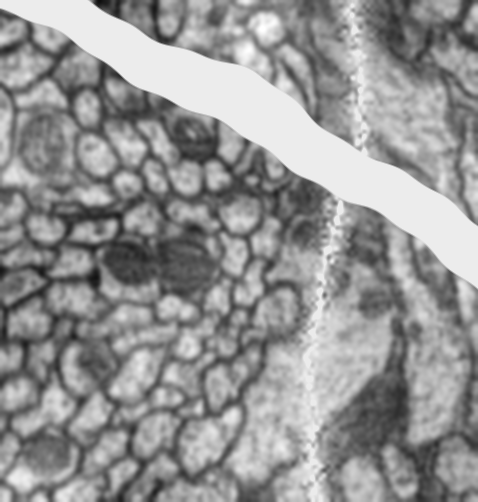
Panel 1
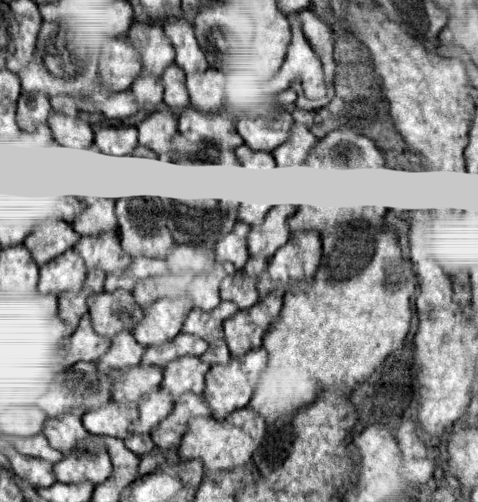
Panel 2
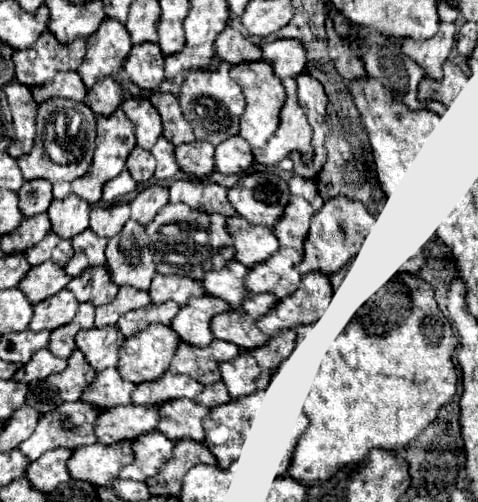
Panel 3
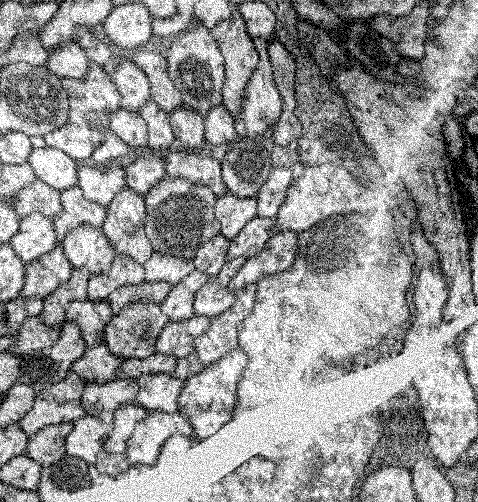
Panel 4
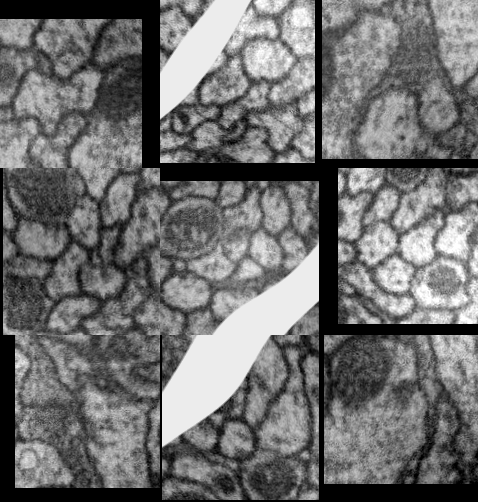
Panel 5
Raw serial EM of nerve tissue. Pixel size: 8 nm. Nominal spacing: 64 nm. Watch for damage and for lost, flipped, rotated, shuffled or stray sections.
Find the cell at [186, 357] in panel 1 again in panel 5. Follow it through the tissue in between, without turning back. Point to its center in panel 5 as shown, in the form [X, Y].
[64, 281]

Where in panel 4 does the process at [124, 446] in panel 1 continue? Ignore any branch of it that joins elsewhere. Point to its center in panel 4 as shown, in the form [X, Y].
[110, 398]

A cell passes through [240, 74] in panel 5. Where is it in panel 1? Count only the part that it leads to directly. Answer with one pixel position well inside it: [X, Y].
[28, 322]

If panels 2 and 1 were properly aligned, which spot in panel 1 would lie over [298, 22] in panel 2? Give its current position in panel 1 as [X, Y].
[279, 54]

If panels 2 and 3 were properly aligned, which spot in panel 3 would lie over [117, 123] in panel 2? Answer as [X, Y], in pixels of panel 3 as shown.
[112, 205]

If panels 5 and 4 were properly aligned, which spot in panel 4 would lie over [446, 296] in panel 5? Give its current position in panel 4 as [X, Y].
[70, 490]

